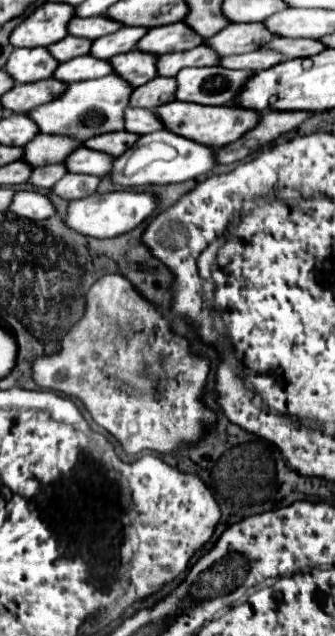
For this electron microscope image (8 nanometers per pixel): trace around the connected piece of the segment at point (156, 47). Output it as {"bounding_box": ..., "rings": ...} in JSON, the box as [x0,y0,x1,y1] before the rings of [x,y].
{"bounding_box":[137,21,203,53],"rings":[[[183,21],[163,27],[153,27],[149,33],[139,41],[137,49],[149,51],[149,53],[173,53],[173,51],[187,51],[203,43],[203,37],[199,33],[193,33],[189,25]]]}

